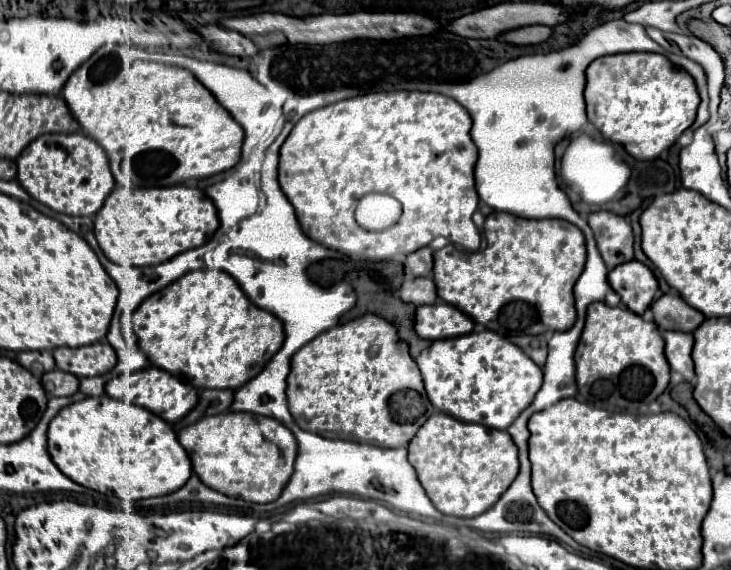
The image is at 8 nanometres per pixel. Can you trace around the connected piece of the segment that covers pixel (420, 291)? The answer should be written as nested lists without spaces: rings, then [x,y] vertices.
[[[415,278],[415,280],[403,282],[399,292],[401,292],[403,302],[411,302],[415,306],[435,304],[435,300],[437,300],[435,284],[433,284],[431,278]]]

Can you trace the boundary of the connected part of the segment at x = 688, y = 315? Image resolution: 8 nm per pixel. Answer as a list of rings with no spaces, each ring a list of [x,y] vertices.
[[[679,294],[659,296],[651,304],[651,312],[659,330],[693,332],[693,328],[697,328],[705,320],[705,316],[689,306]]]

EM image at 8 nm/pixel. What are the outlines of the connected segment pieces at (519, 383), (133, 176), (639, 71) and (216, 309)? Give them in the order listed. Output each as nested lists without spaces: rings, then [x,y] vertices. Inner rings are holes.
[[[489,330],[471,332],[465,336],[447,338],[447,340],[435,340],[429,348],[425,348],[415,358],[415,362],[423,374],[427,398],[439,412],[445,412],[461,422],[483,424],[487,428],[497,428],[497,430],[509,428],[515,422],[515,418],[533,402],[535,394],[543,384],[541,368],[533,364],[533,360],[529,360],[529,356],[521,352],[521,348],[517,348],[507,338],[501,338]]]
[[[97,50],[85,64],[81,64],[81,68],[77,68],[77,72],[73,72],[61,94],[83,134],[93,138],[105,150],[113,178],[121,186],[175,186],[229,170],[241,158],[241,126],[185,68],[143,60],[125,64],[117,54],[111,56]]]
[[[627,52],[627,54],[603,56],[589,64],[585,102],[587,102],[589,122],[607,140],[621,144],[637,160],[655,160],[665,148],[673,146],[675,140],[695,122],[699,94],[697,94],[695,80],[683,68],[671,64],[663,54]]]
[[[221,270],[187,272],[167,288],[149,296],[133,314],[133,330],[139,338],[141,352],[153,366],[171,372],[195,388],[241,388],[241,384],[261,372],[285,340],[283,322],[271,312],[251,304],[237,282]]]

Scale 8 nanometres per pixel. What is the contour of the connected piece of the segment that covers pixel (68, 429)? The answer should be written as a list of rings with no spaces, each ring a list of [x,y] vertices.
[[[105,394],[65,406],[49,422],[47,446],[53,464],[67,478],[103,494],[115,492],[127,502],[171,494],[191,476],[189,456],[165,420]]]

